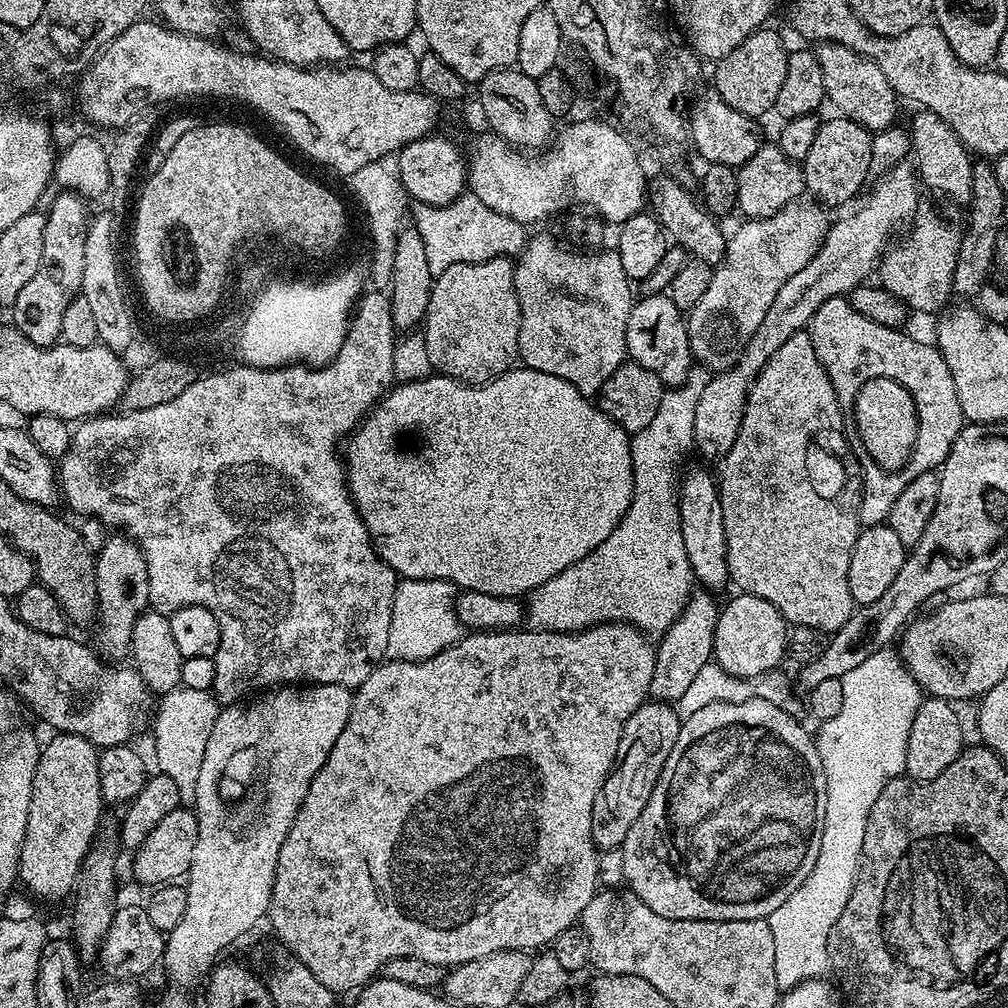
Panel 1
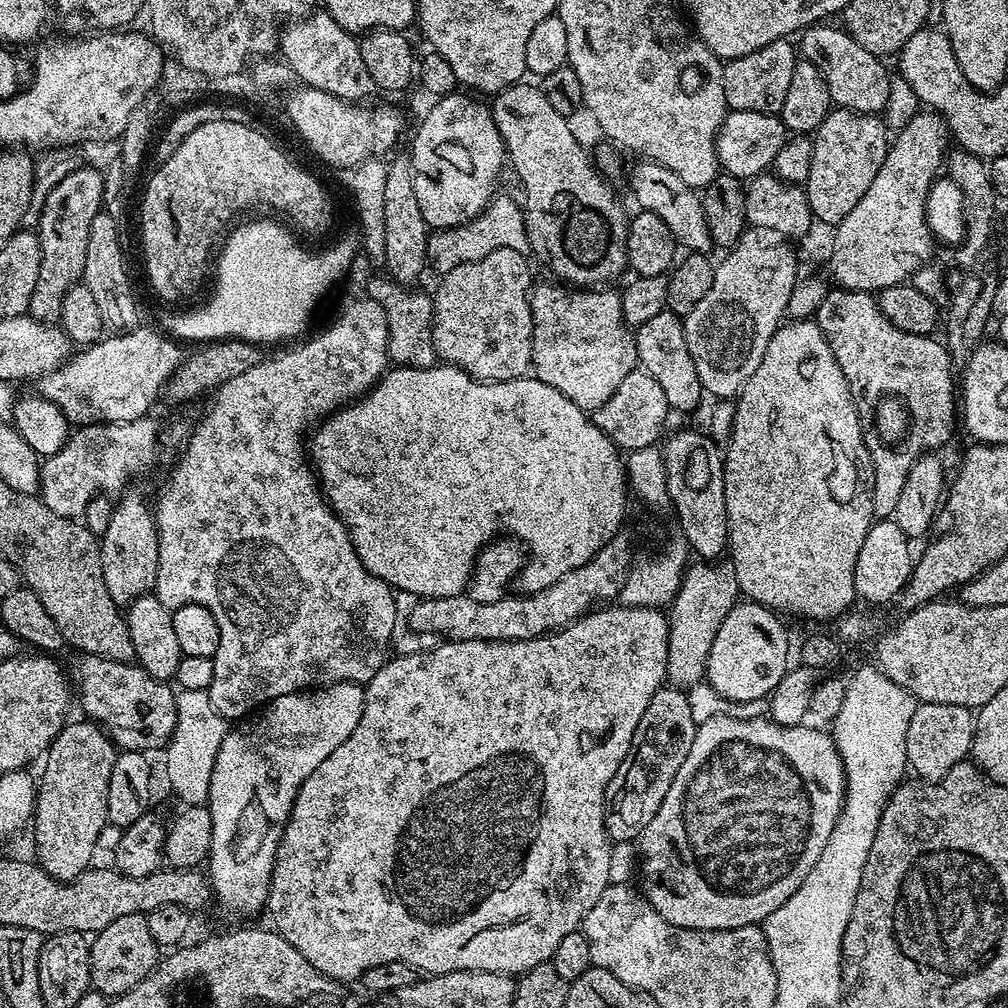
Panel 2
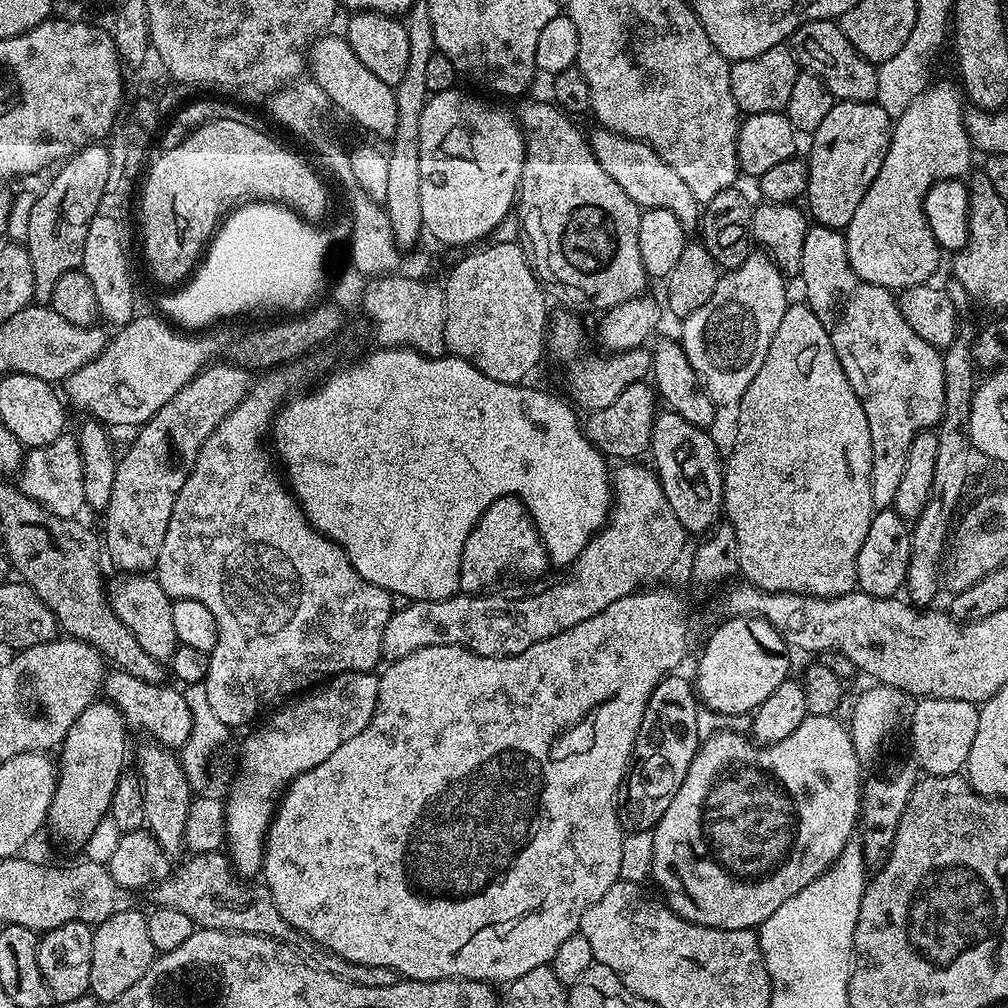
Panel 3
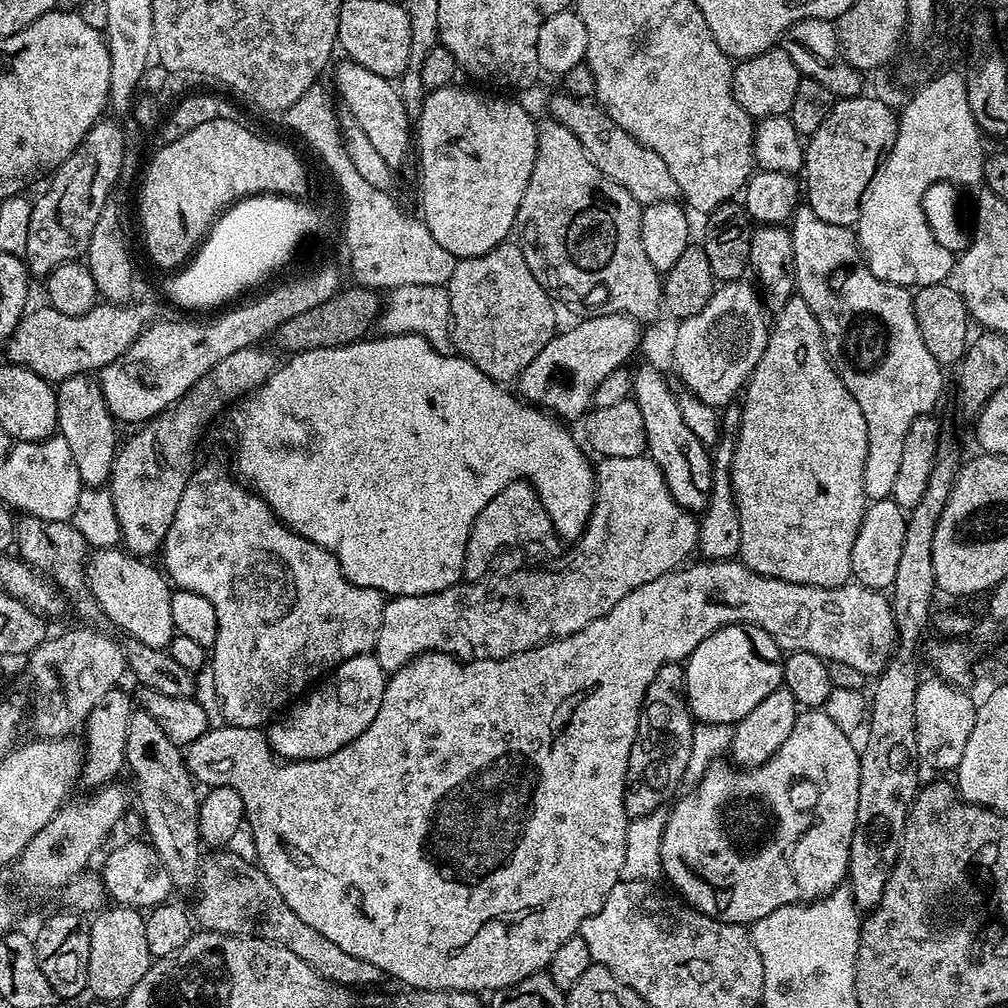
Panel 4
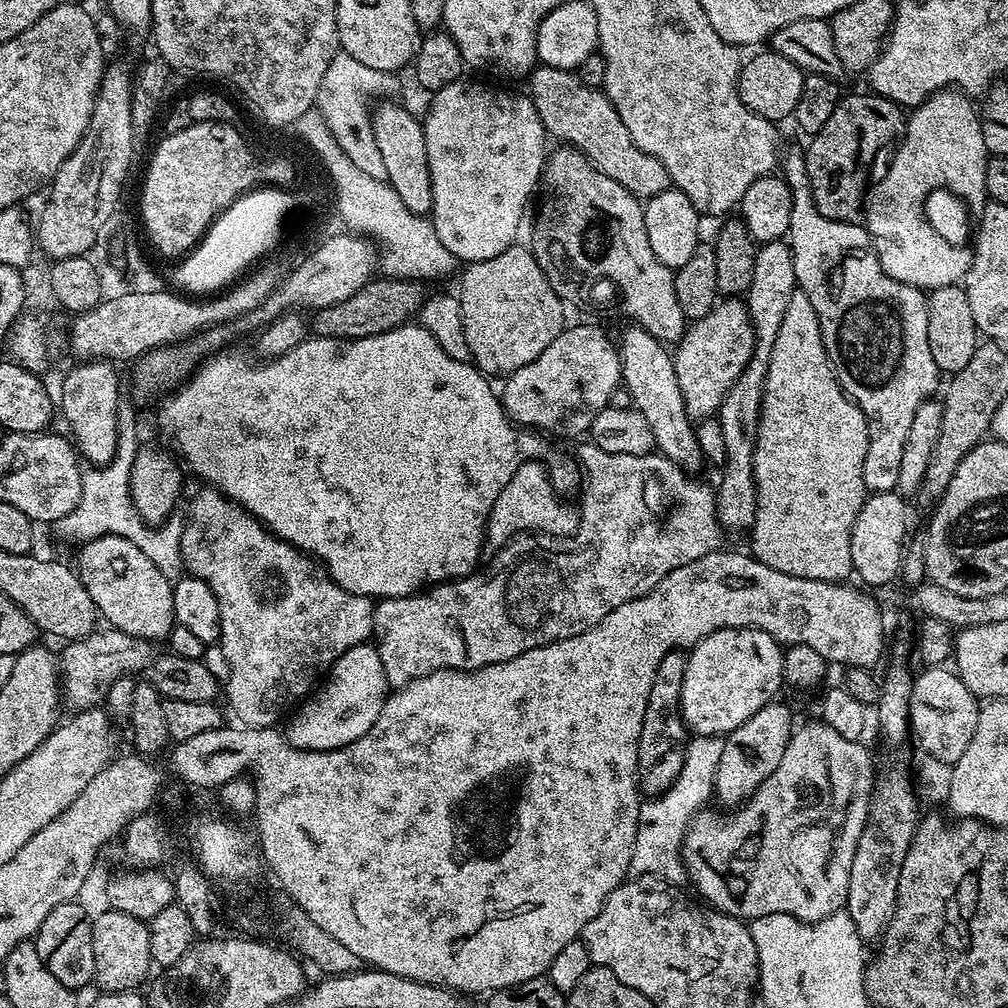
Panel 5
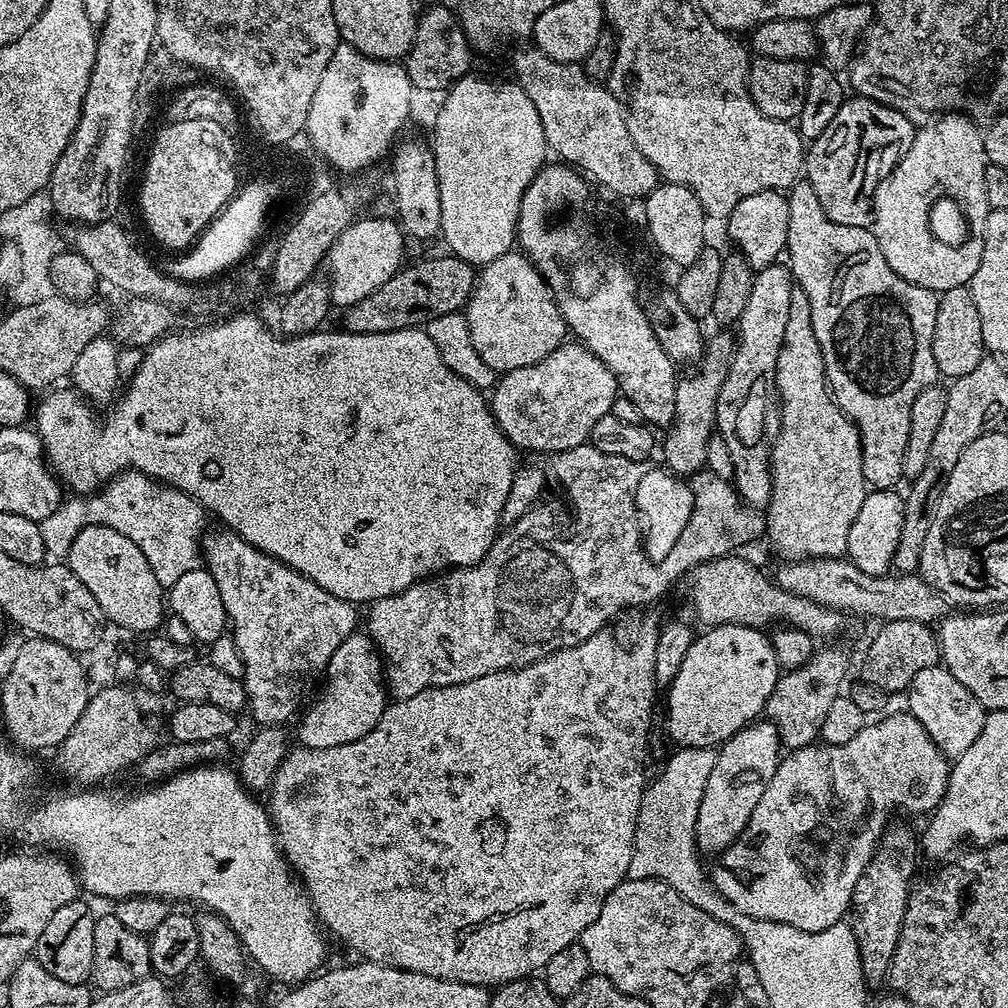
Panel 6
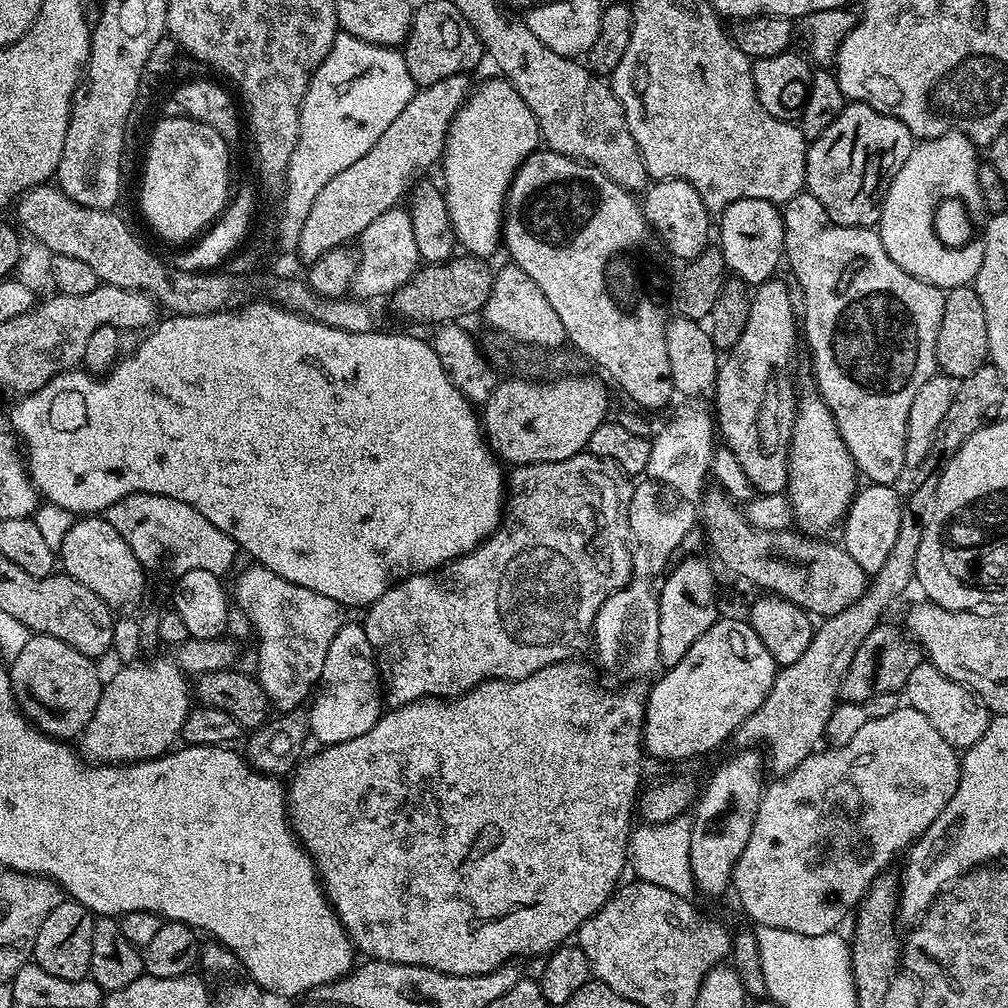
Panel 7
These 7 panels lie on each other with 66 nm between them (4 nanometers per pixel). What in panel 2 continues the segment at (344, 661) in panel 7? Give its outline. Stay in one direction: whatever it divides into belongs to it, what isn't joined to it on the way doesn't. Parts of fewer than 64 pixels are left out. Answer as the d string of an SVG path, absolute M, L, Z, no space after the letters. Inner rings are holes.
M343 680L340 684L317 686L311 690L301 690L280 696L277 700L272 700L269 704L265 704L251 718L237 723L233 727L237 727L233 732L232 729L225 731L222 738L222 746L218 746L218 758L214 758L214 770L210 774L210 790L208 791L206 807L212 819L212 837L210 838L208 855L206 857L206 875L215 903L217 900L226 911L237 912L240 916L248 916L251 912L258 911L259 908L261 911L267 905L268 887L272 881L272 871L274 870L274 858L278 850L278 842L282 838L282 830L290 818L290 810L294 806L294 798L298 794L302 782L306 782L306 778L310 778L310 774L314 774L314 770L318 770L318 766L322 766L322 762L326 762L326 758L330 758L330 754L334 754L334 750L338 746L342 746L342 742L346 742L346 738L350 738L350 734L354 734L354 726L358 726L358 718L362 718L363 705L364 688L358 684L351 684L348 680Z

